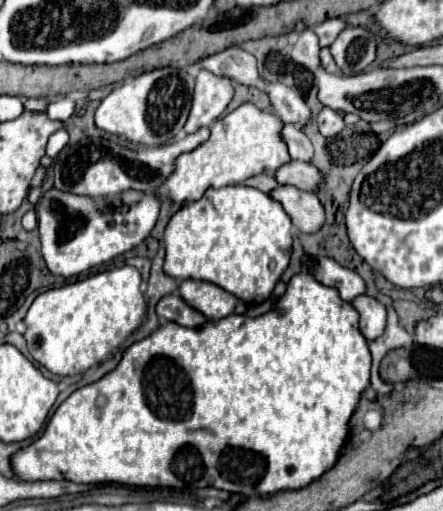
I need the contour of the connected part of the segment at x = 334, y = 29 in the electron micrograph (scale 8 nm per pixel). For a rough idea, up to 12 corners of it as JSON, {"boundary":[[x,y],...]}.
{"boundary":[[343,18],[313,26],[321,46],[331,46],[345,28]]}

